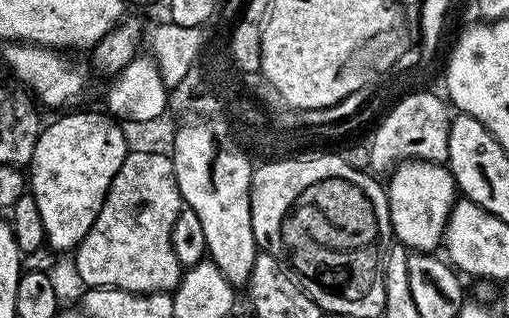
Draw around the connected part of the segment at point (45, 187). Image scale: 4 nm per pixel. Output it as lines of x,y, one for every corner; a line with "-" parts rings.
70,113
51,125
49,122
38,136
36,151
28,166
28,189
36,199
36,207
40,207
46,245
55,251
77,250
92,223
96,223
96,215
104,203
106,192
126,158
128,148
121,124
113,116
102,113

